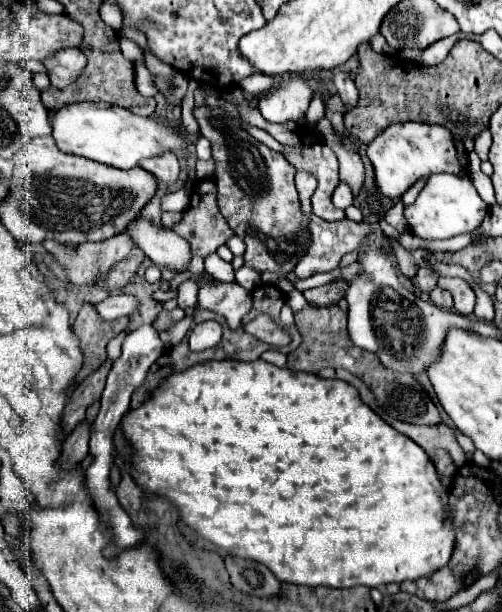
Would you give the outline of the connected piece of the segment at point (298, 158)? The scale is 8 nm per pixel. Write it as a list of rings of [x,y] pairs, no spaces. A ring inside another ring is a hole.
[[[300,132],[300,146],[284,146],[284,158],[296,168],[310,172],[318,180],[318,188],[312,194],[312,212],[322,220],[342,220],[346,214],[332,204],[332,192],[338,182],[338,158],[324,140],[318,140],[316,132]]]

